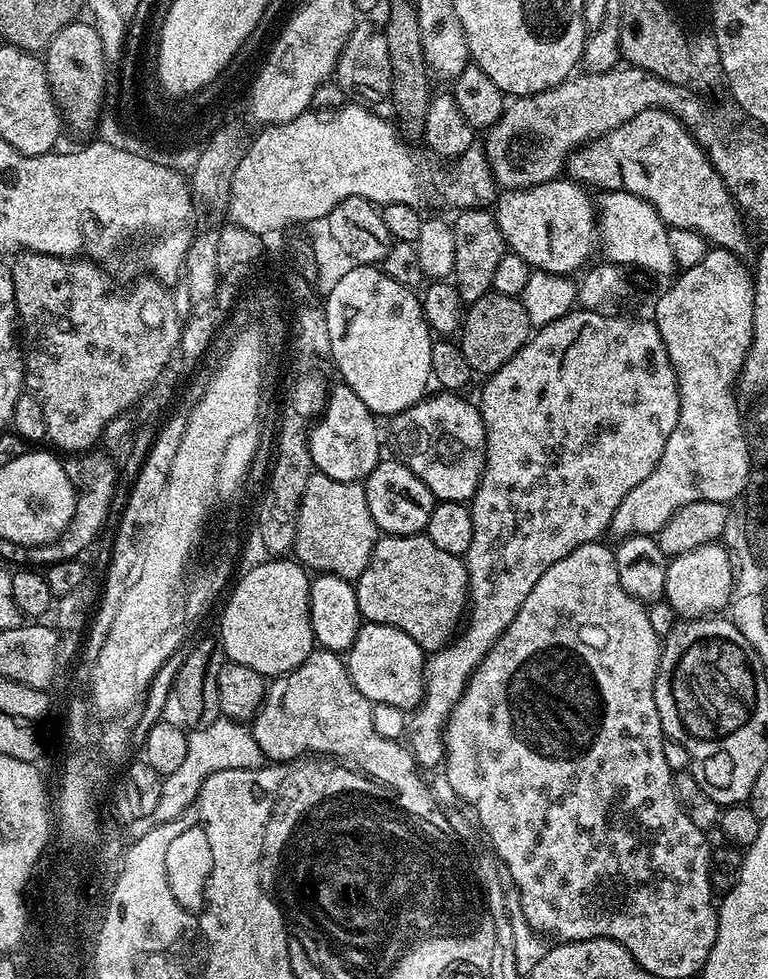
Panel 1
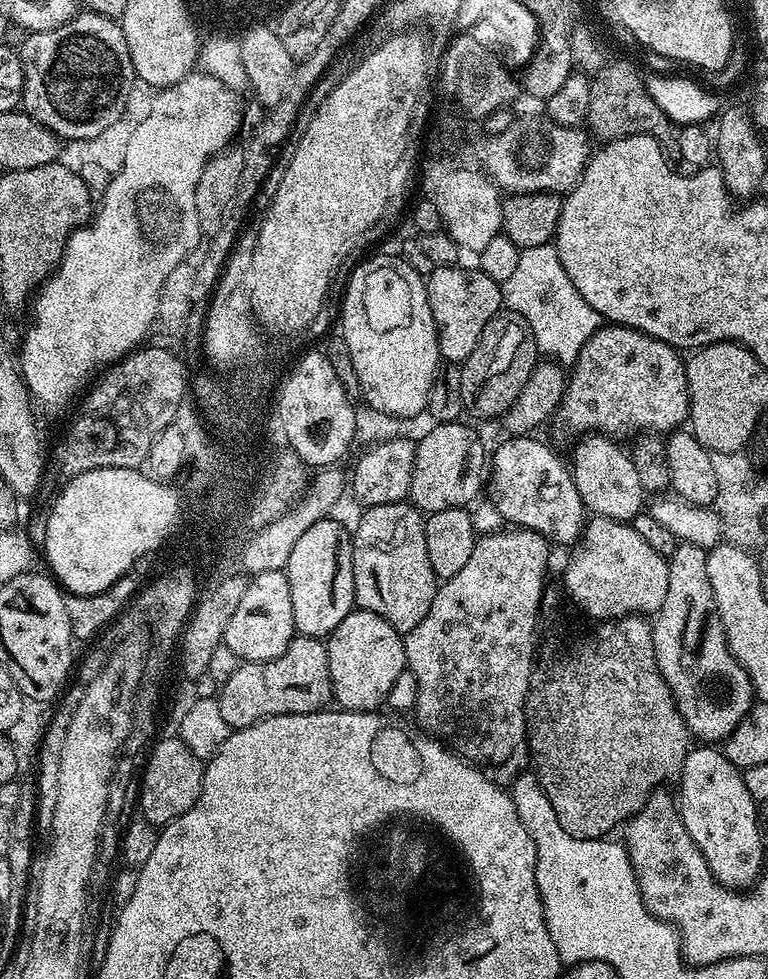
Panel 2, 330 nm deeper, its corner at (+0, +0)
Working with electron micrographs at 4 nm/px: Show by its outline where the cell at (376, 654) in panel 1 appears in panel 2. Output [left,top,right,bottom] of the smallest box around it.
[327,610,406,712]

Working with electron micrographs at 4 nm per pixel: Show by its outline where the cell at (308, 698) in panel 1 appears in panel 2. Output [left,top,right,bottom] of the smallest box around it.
[218,635,333,730]

